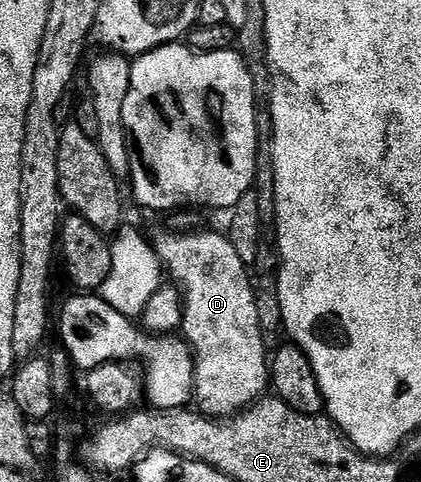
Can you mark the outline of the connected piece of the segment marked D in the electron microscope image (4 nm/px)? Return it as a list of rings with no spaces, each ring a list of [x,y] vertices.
[[[170,232],[153,238],[155,254],[163,263],[170,281],[178,286],[183,296],[182,337],[195,355],[195,389],[193,402],[198,413],[220,420],[255,405],[269,390],[269,349],[257,320],[257,300],[253,278],[247,275],[248,263],[237,256],[237,248],[226,233],[199,234],[200,232]]]

